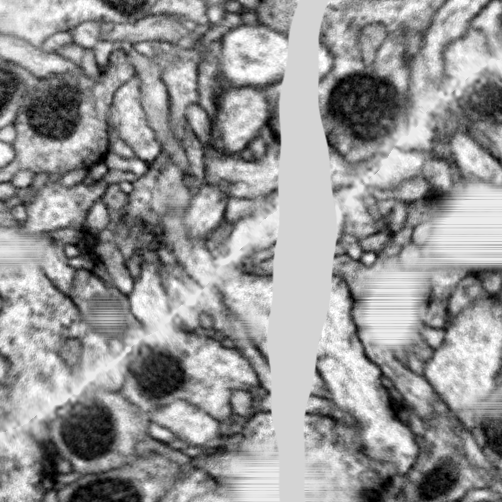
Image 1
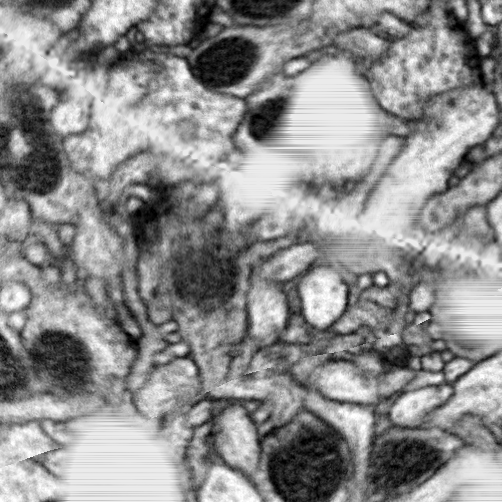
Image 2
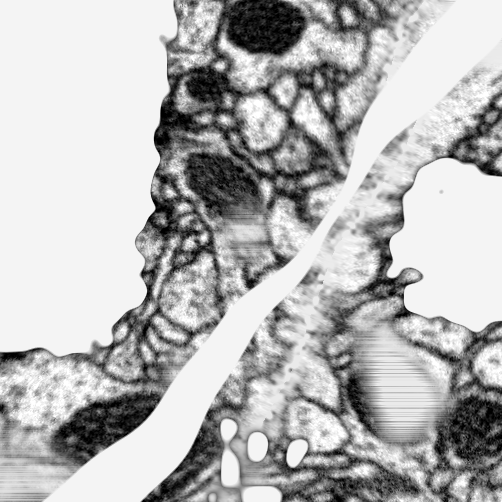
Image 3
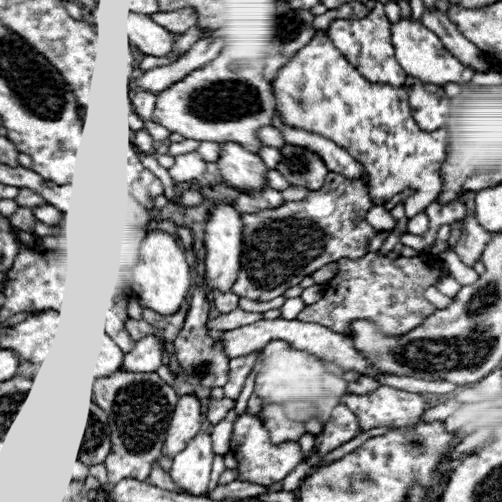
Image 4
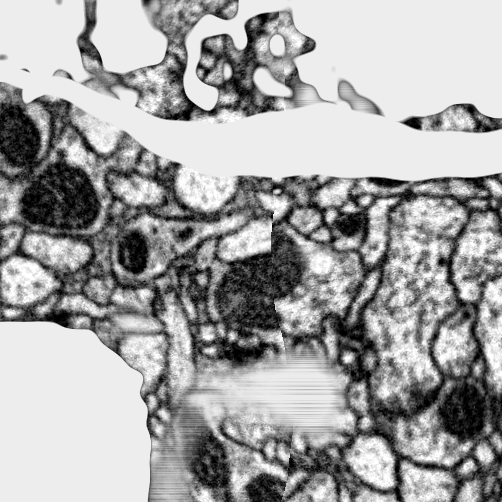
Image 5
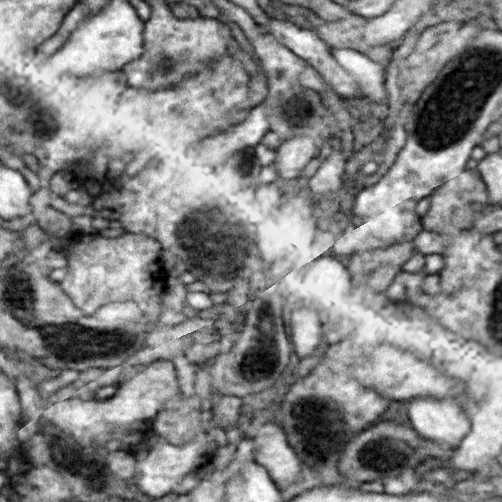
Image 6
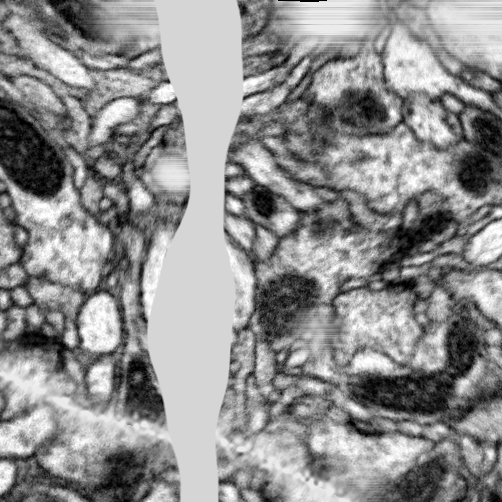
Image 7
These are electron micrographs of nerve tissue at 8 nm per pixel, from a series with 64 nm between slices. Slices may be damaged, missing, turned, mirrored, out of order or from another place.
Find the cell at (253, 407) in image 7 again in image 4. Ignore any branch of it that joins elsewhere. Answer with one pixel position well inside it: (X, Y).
(223, 431)

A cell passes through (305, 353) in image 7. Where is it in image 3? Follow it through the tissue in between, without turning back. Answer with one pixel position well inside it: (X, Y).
(190, 243)

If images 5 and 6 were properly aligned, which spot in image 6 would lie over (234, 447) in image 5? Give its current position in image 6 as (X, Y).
(69, 309)

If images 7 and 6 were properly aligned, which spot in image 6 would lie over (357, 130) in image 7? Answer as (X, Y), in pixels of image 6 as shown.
(180, 85)

